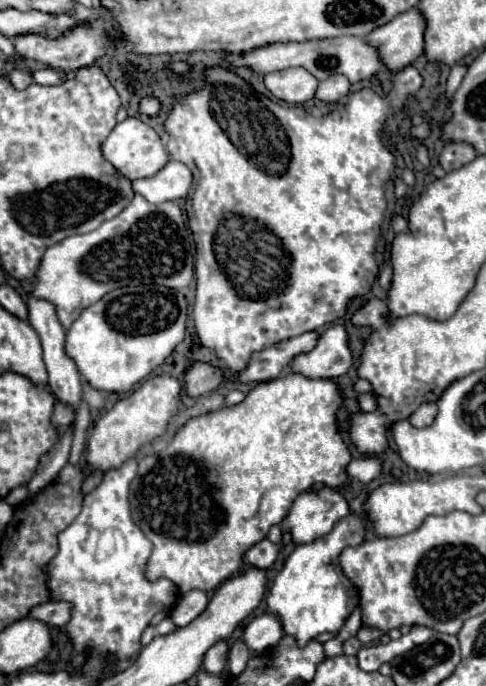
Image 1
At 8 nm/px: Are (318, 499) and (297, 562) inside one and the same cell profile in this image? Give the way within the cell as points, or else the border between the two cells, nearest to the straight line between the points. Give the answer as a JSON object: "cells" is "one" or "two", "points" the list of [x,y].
{"cells":"two","points":[[295,545],[306,544],[315,540],[315,538],[325,536],[339,520],[342,520],[351,513]]}

